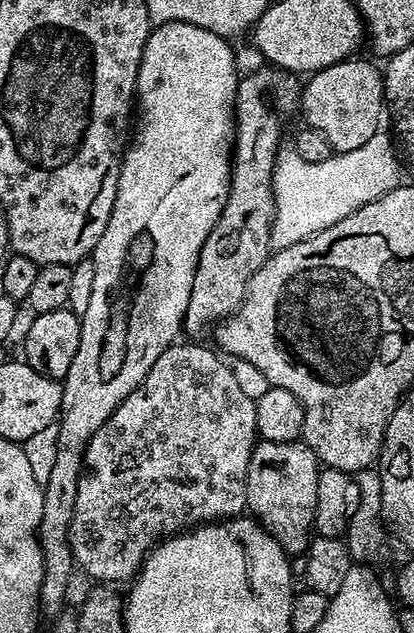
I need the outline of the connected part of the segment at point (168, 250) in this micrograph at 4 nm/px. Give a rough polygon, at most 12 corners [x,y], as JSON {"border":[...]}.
{"border":[[161,22],[36,530],[65,609],[84,453],[177,341],[224,211],[238,58]]}

